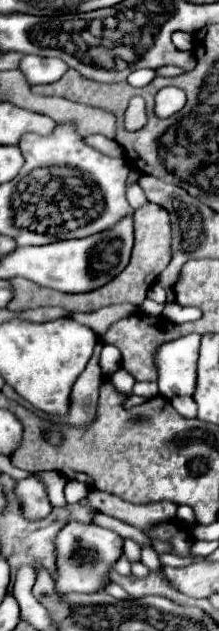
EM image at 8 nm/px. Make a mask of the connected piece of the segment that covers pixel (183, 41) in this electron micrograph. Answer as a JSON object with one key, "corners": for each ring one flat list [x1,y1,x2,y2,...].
{"corners":[[177,31,173,33,173,43,177,49,181,51,189,51,193,45,191,45,191,35,189,33,183,33,183,31]]}

